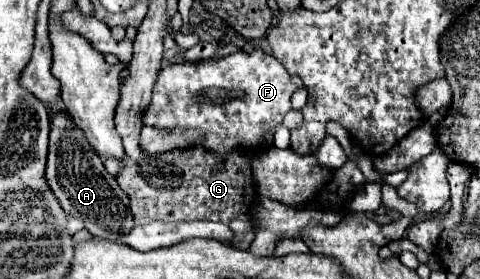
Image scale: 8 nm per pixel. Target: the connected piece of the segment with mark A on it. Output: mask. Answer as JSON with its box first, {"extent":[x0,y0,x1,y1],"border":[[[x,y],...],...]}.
{"extent":[46,113,132,239],"border":[[[56,113],[52,117],[50,127],[50,147],[48,147],[48,165],[46,165],[46,179],[54,195],[58,197],[64,211],[72,217],[84,221],[84,227],[102,239],[122,239],[126,233],[132,231],[132,211],[130,211],[130,197],[120,189],[116,179],[104,169],[102,159],[86,145],[82,131],[70,121],[68,115]]]}

